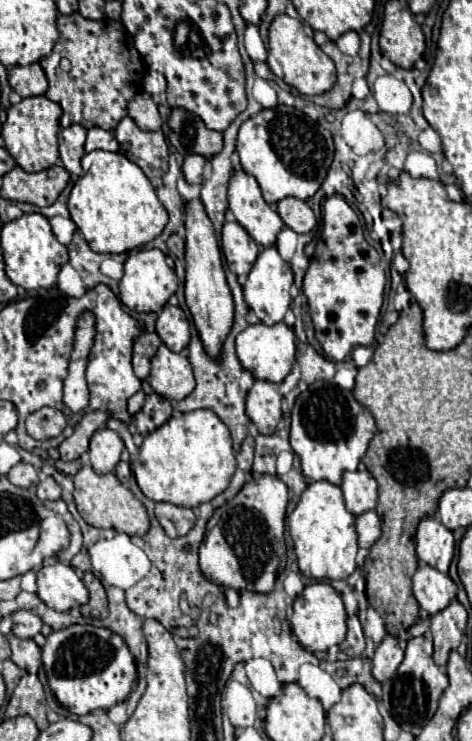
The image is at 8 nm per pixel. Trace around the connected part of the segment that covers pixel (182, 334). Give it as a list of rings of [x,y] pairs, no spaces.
[[[166,304],[158,314],[156,334],[172,352],[182,352],[190,342],[190,322],[184,310]]]

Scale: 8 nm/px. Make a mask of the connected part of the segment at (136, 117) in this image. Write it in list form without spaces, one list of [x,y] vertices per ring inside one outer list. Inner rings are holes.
[[[138,92],[128,104],[128,116],[142,128],[142,130],[160,130],[162,118],[158,114],[158,106],[146,92]]]

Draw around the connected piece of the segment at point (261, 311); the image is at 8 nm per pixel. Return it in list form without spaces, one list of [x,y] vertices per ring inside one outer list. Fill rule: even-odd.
[[[274,246],[264,248],[258,254],[252,270],[248,272],[248,280],[244,284],[244,300],[256,312],[260,322],[266,322],[270,326],[274,322],[280,322],[284,318],[286,310],[290,308],[290,302],[292,302],[290,286],[292,286],[292,282],[294,282],[294,274],[292,274],[290,264],[280,258],[280,254]]]

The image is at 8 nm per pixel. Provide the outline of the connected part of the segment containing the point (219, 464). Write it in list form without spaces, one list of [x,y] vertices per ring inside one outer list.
[[[206,408],[176,414],[154,432],[150,432],[138,448],[134,474],[140,490],[154,502],[170,502],[194,508],[222,494],[236,472],[232,438],[226,424]]]

